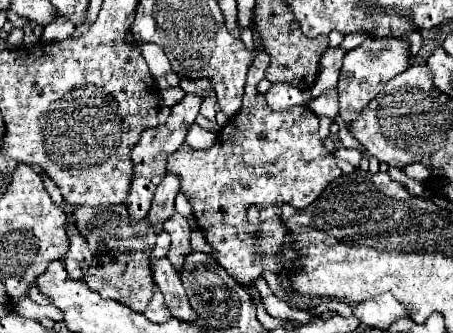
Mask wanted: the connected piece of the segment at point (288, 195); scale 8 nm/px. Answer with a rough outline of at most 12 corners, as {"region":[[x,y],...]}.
{"region":[[260,52],[208,150],[182,144],[198,230],[244,288],[284,272],[282,204],[342,174],[308,106],[272,110]]}

